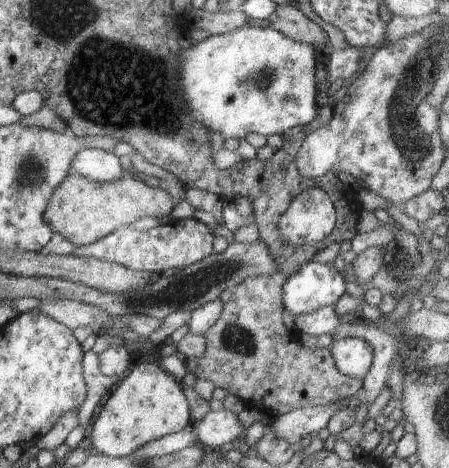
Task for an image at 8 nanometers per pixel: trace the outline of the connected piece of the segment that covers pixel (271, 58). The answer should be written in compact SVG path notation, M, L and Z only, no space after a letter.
M248 24L221 35L210 35L201 42L191 42L189 48L182 48L180 60L182 86L192 108L192 116L204 122L211 134L222 135L225 141L229 138L240 140L250 133L264 136L282 134L298 125L313 124L319 112L316 104L316 70L319 70L316 69L316 50L272 27Z

